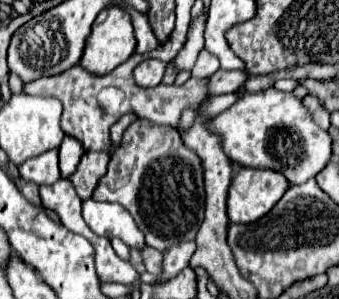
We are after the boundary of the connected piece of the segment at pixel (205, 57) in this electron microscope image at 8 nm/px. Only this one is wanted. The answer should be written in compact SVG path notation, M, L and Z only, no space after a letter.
M203 48L203 50L199 52L191 74L197 78L197 76L199 76L199 70L219 70L219 60L217 60L207 48Z

